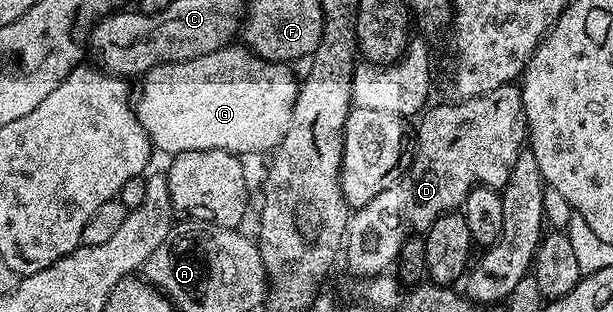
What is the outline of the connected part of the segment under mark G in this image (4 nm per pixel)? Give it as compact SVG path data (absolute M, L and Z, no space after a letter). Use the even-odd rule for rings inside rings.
M238 44L229 46L221 46L216 52L208 52L208 56L196 56L192 60L184 60L183 62L169 62L168 64L160 64L156 68L152 68L147 74L141 75L140 82L142 87L136 90L136 97L133 99L132 105L134 115L140 120L140 124L144 128L144 132L150 137L150 145L155 151L158 150L165 156L173 156L180 152L200 152L201 150L223 150L229 154L239 156L247 156L246 154L262 154L273 152L278 149L278 145L284 140L284 136L288 132L288 124L292 120L292 108L298 99L299 79L294 79L294 74L289 65L280 62L269 62L263 58L255 56L251 51L243 48Z

